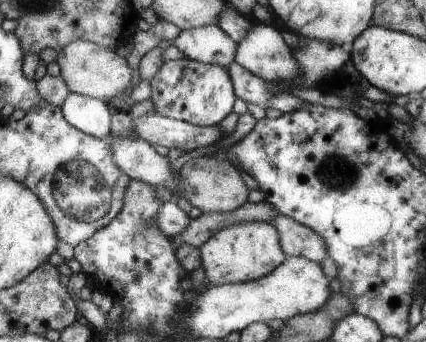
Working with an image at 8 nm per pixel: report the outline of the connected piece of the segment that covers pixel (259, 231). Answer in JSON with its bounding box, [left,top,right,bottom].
[202,221,288,285]

